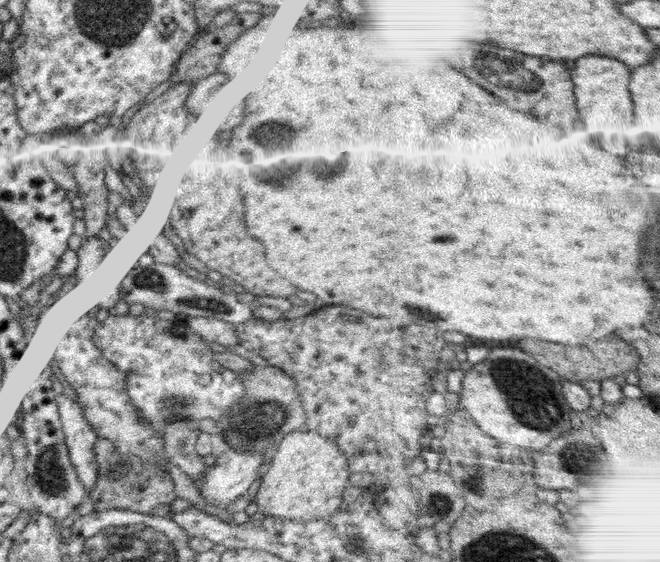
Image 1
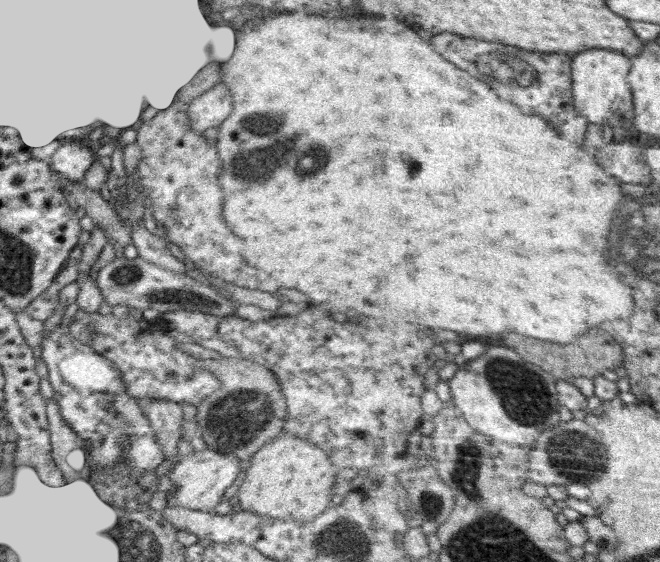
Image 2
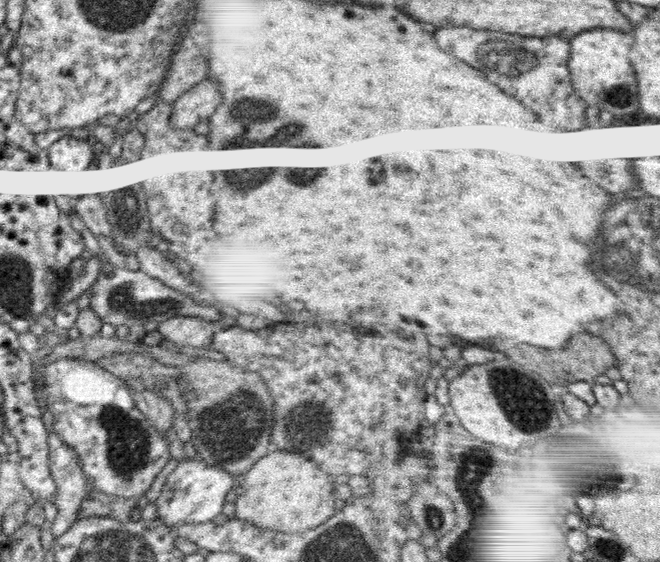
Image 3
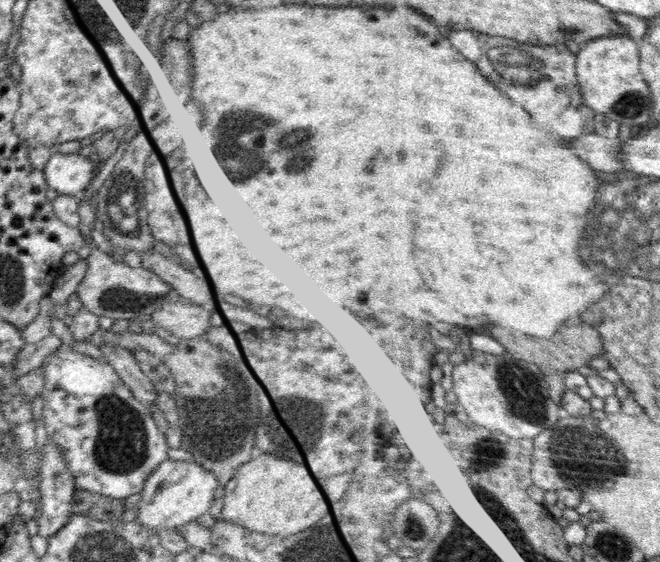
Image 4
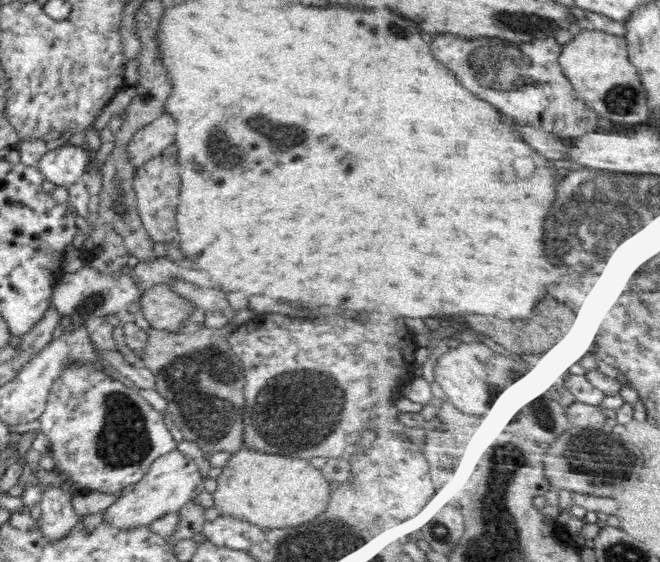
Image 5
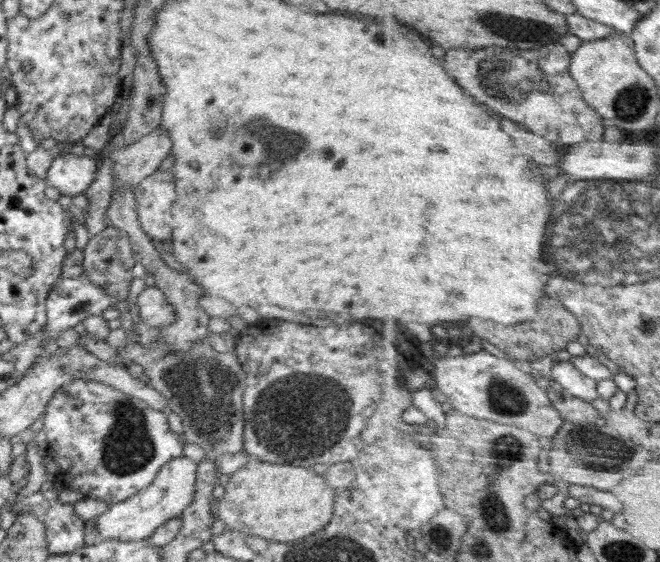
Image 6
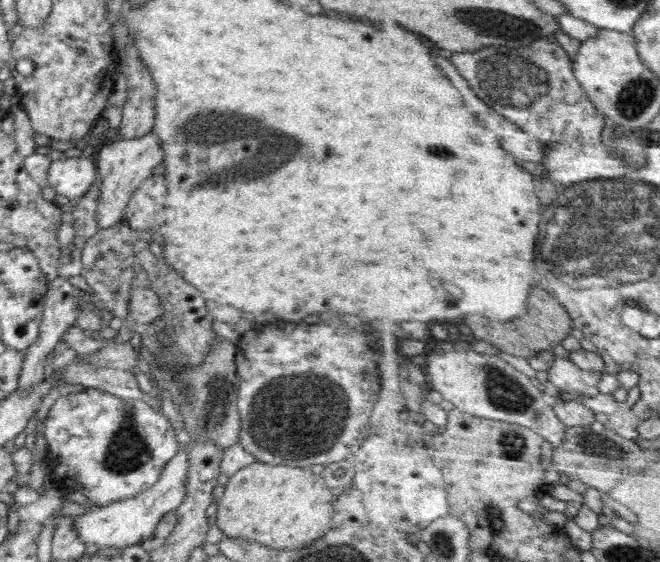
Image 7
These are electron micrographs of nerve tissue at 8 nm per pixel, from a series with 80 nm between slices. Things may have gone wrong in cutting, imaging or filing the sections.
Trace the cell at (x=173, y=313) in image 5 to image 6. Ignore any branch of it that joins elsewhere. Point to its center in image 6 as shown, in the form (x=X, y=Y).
(x=155, y=312)

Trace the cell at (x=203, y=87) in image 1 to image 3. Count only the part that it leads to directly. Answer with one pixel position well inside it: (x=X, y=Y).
(x=198, y=104)

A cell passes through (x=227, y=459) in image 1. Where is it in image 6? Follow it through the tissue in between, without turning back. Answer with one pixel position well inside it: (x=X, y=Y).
(x=137, y=519)

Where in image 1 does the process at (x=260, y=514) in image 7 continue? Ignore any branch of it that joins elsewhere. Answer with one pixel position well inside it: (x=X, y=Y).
(x=306, y=479)

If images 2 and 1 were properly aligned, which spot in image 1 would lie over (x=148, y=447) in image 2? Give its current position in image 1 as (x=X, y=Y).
(x=161, y=452)

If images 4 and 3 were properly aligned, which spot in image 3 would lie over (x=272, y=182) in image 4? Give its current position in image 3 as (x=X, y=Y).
(x=272, y=190)

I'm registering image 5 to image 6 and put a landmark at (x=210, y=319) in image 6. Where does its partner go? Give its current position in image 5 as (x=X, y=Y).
(x=207, y=316)

